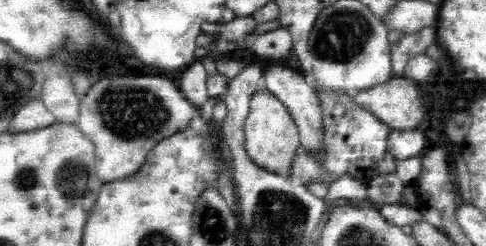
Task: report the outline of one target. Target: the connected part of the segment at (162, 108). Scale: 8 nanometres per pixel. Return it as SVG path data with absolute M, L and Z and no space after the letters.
M111 76L93 84L80 98L75 125L94 143L98 178L105 184L133 176L146 161L147 153L164 138L194 125L199 108L189 102L175 82L159 76Z

